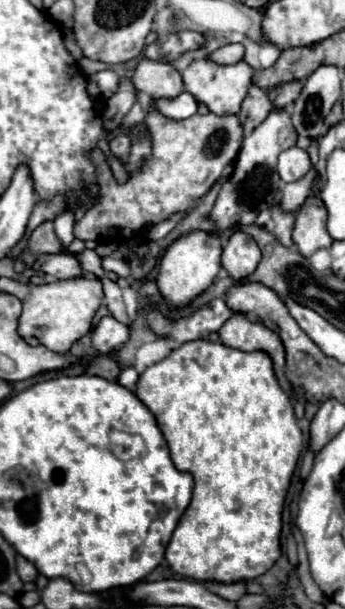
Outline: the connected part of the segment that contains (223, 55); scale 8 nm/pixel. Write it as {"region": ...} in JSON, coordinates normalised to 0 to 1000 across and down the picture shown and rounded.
{"region":[[[681,71],[681,74],[652,74],[652,77],[629,80],[629,84],[617,84],[606,90],[606,97],[617,103],[635,103],[635,107],[675,107],[675,103],[693,103],[704,97],[704,87],[710,87],[704,74]]]}

